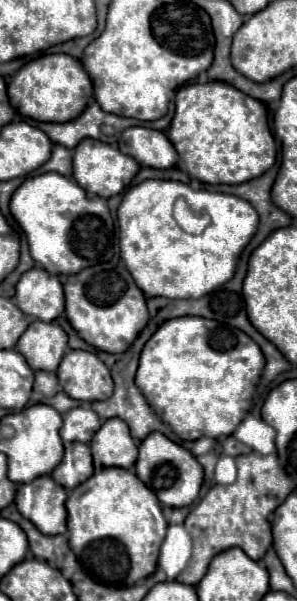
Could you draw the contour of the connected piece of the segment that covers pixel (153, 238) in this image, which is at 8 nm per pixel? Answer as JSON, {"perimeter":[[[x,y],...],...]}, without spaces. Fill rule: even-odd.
{"perimeter":[[[147,179],[125,191],[117,209],[117,223],[121,259],[145,297],[197,299],[233,277],[243,249],[257,231],[259,215],[245,199],[235,195],[195,191],[181,181]],[[181,195],[195,211],[207,211],[211,217],[211,225],[201,235],[189,235],[175,223],[173,203]]]}

